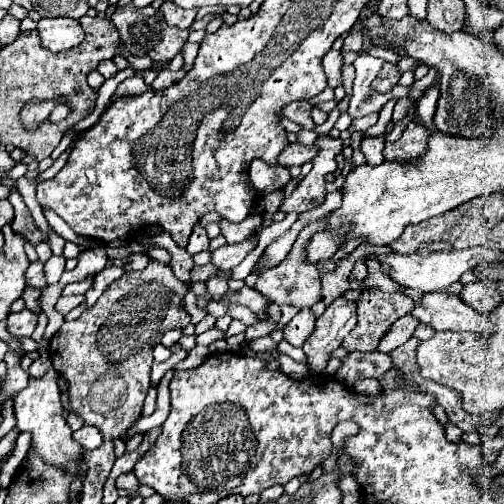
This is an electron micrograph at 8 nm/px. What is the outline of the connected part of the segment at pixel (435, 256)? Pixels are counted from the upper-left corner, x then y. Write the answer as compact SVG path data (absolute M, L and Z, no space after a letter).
M475 246L475 248L467 248L467 250L451 250L451 252L433 252L427 258L413 254L413 256L403 256L403 254L387 254L387 256L377 256L377 254L369 254L367 258L375 258L379 264L389 266L389 276L391 280L399 282L401 286L407 288L417 288L421 292L439 292L439 290L447 290L453 282L457 282L461 278L463 272L475 268L479 262L489 260L495 262L495 258L499 256L499 252L485 248L485 246Z

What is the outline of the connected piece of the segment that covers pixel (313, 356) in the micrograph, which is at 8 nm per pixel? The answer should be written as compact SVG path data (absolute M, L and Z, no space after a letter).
M337 298L331 306L327 306L325 314L317 318L315 332L303 344L303 352L307 356L307 366L315 376L323 374L323 370L331 358L331 352L337 350L341 346L343 338L355 328L355 322L357 322L355 310L357 310L355 302Z

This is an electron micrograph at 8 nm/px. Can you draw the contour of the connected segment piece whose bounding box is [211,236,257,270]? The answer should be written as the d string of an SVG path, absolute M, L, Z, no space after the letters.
M251 236L251 238L247 238L245 242L239 242L239 244L225 244L219 250L213 252L213 260L211 262L221 270L231 270L237 264L241 264L243 258L251 250L255 250L255 246L257 246L257 236Z

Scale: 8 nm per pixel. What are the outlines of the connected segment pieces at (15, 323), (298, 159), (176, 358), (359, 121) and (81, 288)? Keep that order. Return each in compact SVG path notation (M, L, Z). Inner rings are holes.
M21 310L17 314L7 316L7 330L15 336L31 336L37 326L37 314L29 310Z
M289 144L289 146L283 150L283 154L281 154L281 158L279 158L279 164L281 164L281 166L287 166L287 168L293 166L293 164L303 166L305 162L311 162L317 152L318 148L315 144L311 144L311 146Z
M180 349L179 351L173 353L165 362L154 362L151 369L151 385L153 385L154 382L159 382L168 370L174 368L175 364L185 359L187 355L187 351Z
M369 114L369 116L365 116L365 118L355 118L353 120L353 124L349 126L349 132L363 132L363 130L367 130L367 128L371 128L375 122L377 122L377 118L375 118L377 114Z
M85 278L85 280L81 280L81 282L67 284L67 286L65 286L65 290L63 290L63 296L69 296L69 294L85 294L85 292L93 286L93 282L95 282L95 280Z

